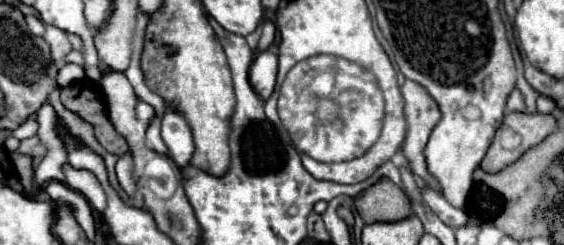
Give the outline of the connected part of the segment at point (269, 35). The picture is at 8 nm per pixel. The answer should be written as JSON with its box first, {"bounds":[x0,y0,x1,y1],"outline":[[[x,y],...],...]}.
{"bounds":[257,21,275,51],"outline":[[[265,21],[263,23],[263,33],[261,33],[261,39],[259,39],[259,45],[257,45],[257,51],[265,51],[275,39],[275,25],[271,21]]]}

